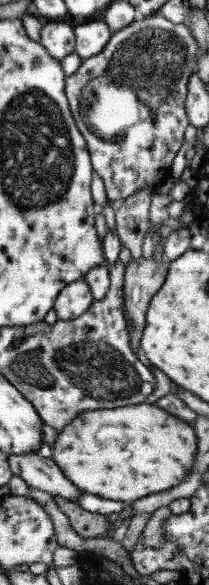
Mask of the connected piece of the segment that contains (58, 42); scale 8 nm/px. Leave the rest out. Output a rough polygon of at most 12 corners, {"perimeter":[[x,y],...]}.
{"perimeter":[[44,24],[41,43],[60,61],[76,50],[75,29]]}

